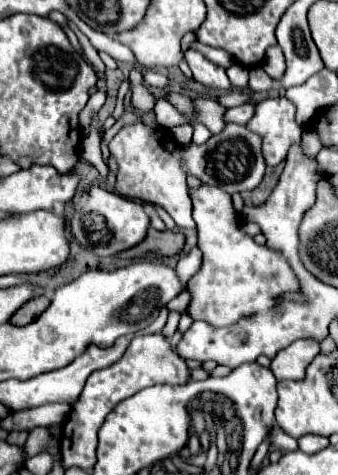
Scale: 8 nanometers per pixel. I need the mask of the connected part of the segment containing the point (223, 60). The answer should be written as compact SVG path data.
M192 42L190 44L190 48L194 48L194 50L200 50L208 60L212 60L212 62L216 62L218 66L222 66L222 68L230 68L234 62L232 62L232 58L224 52L224 50L220 50L220 48L212 48L212 46L206 46L206 44L202 44L202 42Z

